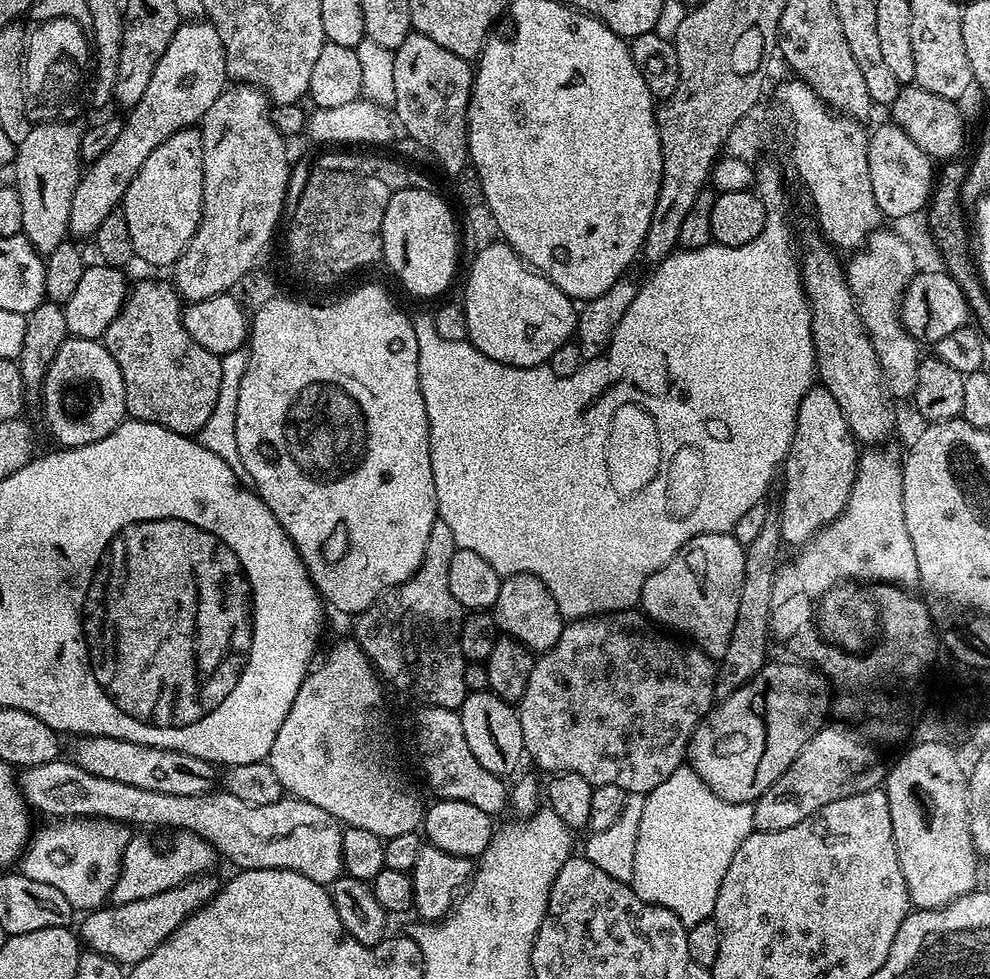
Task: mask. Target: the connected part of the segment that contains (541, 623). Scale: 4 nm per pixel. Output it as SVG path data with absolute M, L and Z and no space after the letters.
M514 574L501 579L498 602L490 609L496 620L497 629L507 639L516 640L526 646L533 654L543 654L558 642L566 623L564 615L558 610L551 590L534 574Z

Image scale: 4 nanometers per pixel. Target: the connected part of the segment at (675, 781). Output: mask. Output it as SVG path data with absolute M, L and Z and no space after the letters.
M683 764L644 796L638 840L635 842L634 874L630 881L632 889L647 904L670 910L687 928L709 920L715 913L718 889L726 869L735 851L753 831L752 804L728 803L718 798L698 778L691 765Z

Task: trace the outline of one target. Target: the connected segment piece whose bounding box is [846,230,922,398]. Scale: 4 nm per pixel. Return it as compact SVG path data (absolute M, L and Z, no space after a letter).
M884 231L873 232L863 248L849 255L852 257L846 260L846 275L864 332L874 346L878 366L882 366L882 378L886 378L886 386L892 391L893 397L912 398L915 383L918 382L922 348L902 326L900 299L904 296L905 286L918 271L916 252L898 233Z

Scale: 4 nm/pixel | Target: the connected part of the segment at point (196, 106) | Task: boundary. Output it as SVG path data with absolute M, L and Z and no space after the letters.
M184 22L176 29L174 38L170 38L170 46L166 46L166 54L158 58L158 66L154 66L154 74L150 74L150 82L142 98L138 98L133 108L127 109L122 134L118 134L118 139L106 154L102 154L102 158L91 161L83 169L70 202L68 230L73 237L95 237L106 214L121 207L130 182L134 182L134 174L142 170L142 162L150 158L150 153L158 150L170 134L199 125L206 110L224 92L229 78L222 38L218 38L218 30L212 24L196 23L200 22Z

